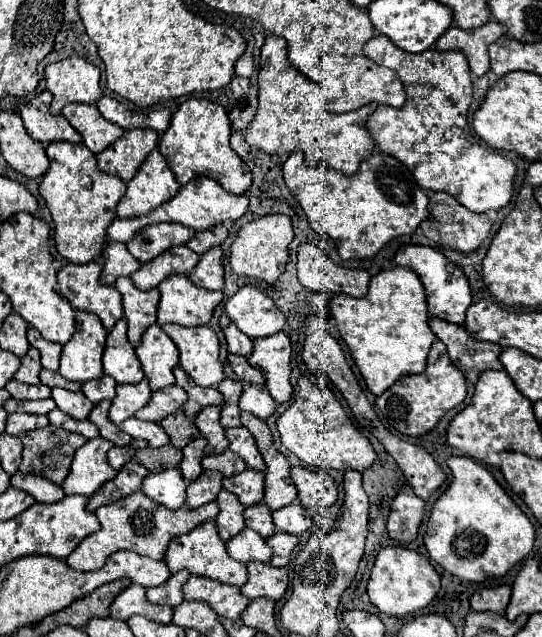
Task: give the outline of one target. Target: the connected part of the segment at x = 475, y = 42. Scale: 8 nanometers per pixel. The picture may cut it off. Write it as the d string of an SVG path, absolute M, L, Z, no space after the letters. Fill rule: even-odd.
M488 21L476 29L460 29L460 27L450 27L438 41L436 49L438 51L462 51L468 59L470 71L476 77L482 77L490 69L488 61L488 45L494 43L500 35L504 35L506 29L496 23Z

